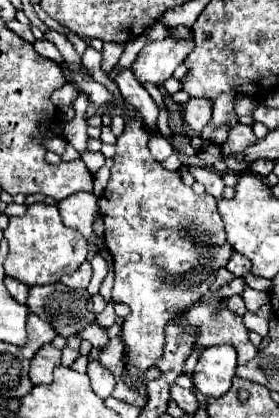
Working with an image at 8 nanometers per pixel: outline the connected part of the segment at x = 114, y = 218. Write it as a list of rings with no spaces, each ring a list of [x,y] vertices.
[[[126,118],[126,128],[116,140],[116,156],[108,186],[98,202],[100,216],[106,224],[104,242],[114,258],[116,280],[112,288],[112,298],[116,302],[128,304],[130,314],[122,324],[122,338],[124,346],[128,348],[128,366],[126,374],[134,382],[142,382],[140,376],[162,356],[164,346],[164,326],[176,318],[174,312],[198,302],[210,284],[214,282],[214,272],[226,266],[228,256],[234,252],[226,240],[224,224],[216,210],[216,200],[206,196],[198,196],[190,186],[180,180],[178,172],[164,170],[158,160],[150,156],[148,150],[150,132],[142,120]]]

